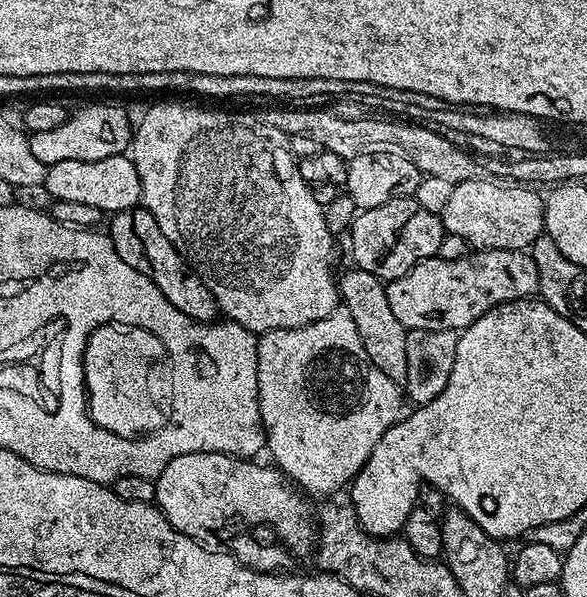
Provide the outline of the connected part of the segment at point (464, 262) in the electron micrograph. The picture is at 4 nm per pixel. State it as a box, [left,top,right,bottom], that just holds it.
[386,250,540,332]

